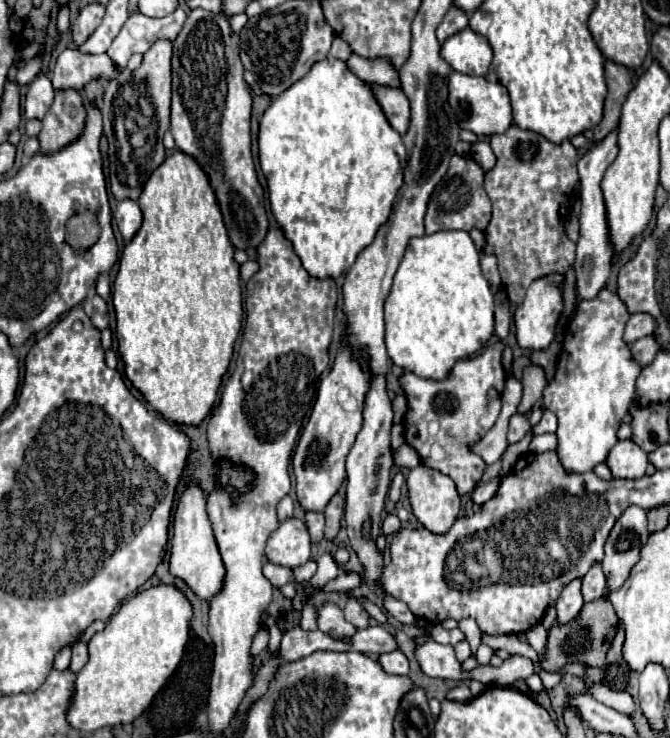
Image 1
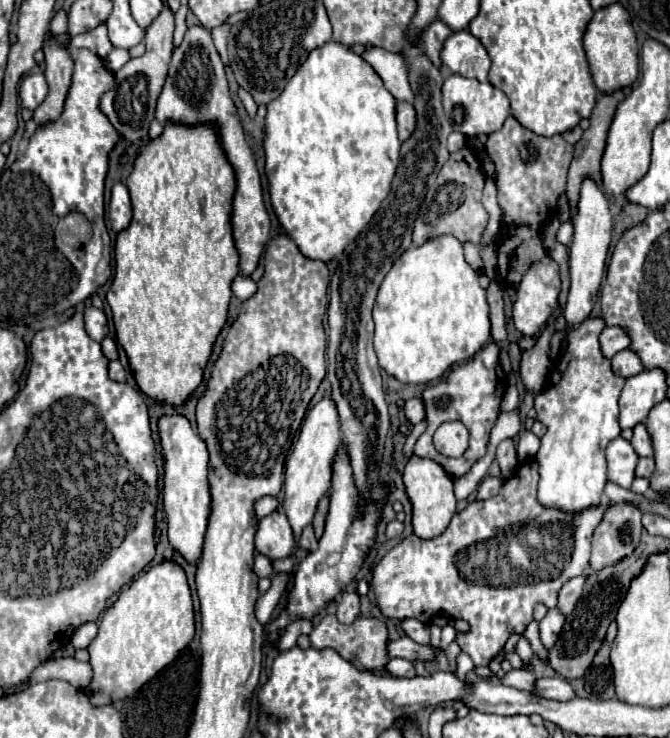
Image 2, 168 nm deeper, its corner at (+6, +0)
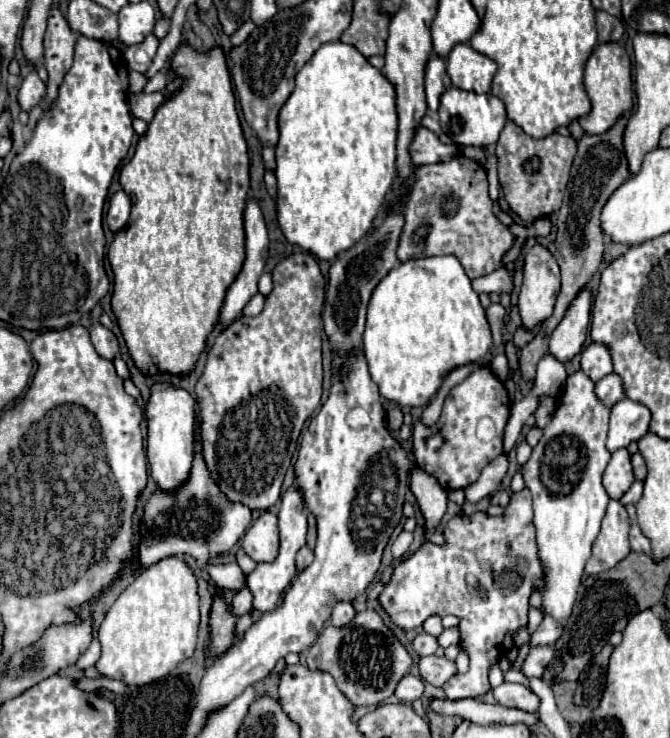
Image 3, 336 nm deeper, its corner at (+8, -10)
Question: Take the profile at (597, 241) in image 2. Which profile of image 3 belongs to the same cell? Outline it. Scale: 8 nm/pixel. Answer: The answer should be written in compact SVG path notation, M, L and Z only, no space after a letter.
M585 289L577 295L565 319L553 331L547 355L561 359L561 363L571 361L583 347L589 329L589 315L591 315L591 293L589 289Z

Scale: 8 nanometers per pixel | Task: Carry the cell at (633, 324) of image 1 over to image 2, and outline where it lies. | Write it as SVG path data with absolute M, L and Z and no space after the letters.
M605 327L599 341L601 341L601 351L605 357L613 357L615 353L631 345L631 337L623 327Z

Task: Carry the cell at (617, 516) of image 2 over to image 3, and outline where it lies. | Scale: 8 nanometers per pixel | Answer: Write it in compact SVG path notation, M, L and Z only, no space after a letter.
M609 501L607 513L601 523L601 533L593 545L593 555L585 565L585 573L601 573L615 567L621 559L625 559L629 549L629 519L627 511L619 501Z

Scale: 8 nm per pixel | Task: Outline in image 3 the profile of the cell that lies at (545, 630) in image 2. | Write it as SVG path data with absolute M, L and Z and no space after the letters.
M545 645L545 647L533 647L529 651L529 655L525 657L523 665L521 665L521 673L527 679L531 679L531 677L539 677L541 679L547 663L551 661L551 657L553 657L553 649L549 645Z

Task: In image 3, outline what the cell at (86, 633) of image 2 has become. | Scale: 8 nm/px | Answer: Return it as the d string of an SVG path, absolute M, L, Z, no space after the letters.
M93 639L93 643L91 643L91 647L79 657L79 661L77 661L77 667L79 669L87 669L87 667L95 667L95 663L99 661L99 655L101 655L101 645L99 645L99 641L97 639Z

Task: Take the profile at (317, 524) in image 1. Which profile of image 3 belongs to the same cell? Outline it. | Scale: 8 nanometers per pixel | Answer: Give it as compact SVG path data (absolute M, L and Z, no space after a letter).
M305 545L305 547L301 547L299 549L299 553L297 553L297 569L299 571L303 571L305 567L309 567L311 565L311 561L313 561L313 551Z

